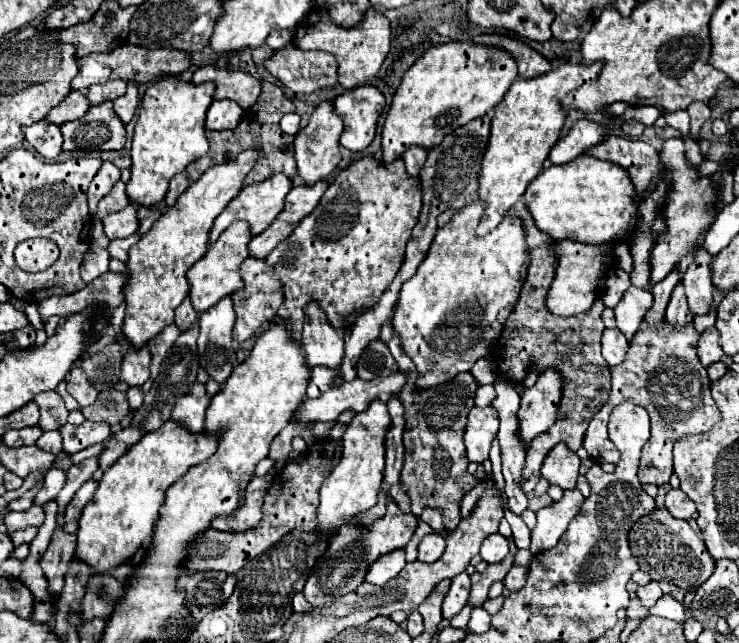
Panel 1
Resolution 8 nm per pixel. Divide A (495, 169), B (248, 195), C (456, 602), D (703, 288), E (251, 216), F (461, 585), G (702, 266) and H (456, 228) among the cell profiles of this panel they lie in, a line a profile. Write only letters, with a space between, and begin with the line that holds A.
A
B E
C F
D G
H

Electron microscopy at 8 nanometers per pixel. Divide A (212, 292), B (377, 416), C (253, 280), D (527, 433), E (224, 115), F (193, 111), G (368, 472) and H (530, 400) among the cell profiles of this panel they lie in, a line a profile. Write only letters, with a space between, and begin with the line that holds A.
A
B G
C
D H
E
F

